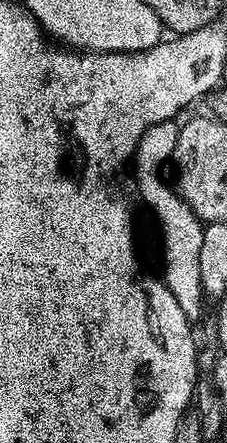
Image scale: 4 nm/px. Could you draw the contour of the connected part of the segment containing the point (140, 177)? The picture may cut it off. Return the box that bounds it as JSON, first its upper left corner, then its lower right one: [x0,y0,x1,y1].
[134,119,206,321]

